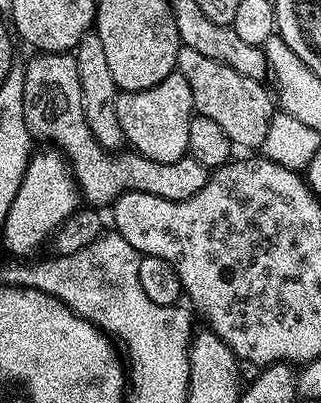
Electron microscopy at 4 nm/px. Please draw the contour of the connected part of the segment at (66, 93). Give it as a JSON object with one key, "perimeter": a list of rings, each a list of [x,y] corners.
{"perimeter":[[[39,52],[34,56],[36,58],[24,68],[21,79],[27,128],[36,139],[48,138],[60,146],[56,147],[65,155],[82,201],[88,207],[110,207],[126,190],[140,190],[165,200],[189,200],[189,196],[197,196],[197,192],[205,188],[209,171],[189,156],[173,164],[157,164],[157,160],[149,160],[134,152],[119,154],[123,152],[112,152],[102,146],[91,135],[83,111],[83,89],[79,83],[79,67],[75,64],[74,53]]]}

